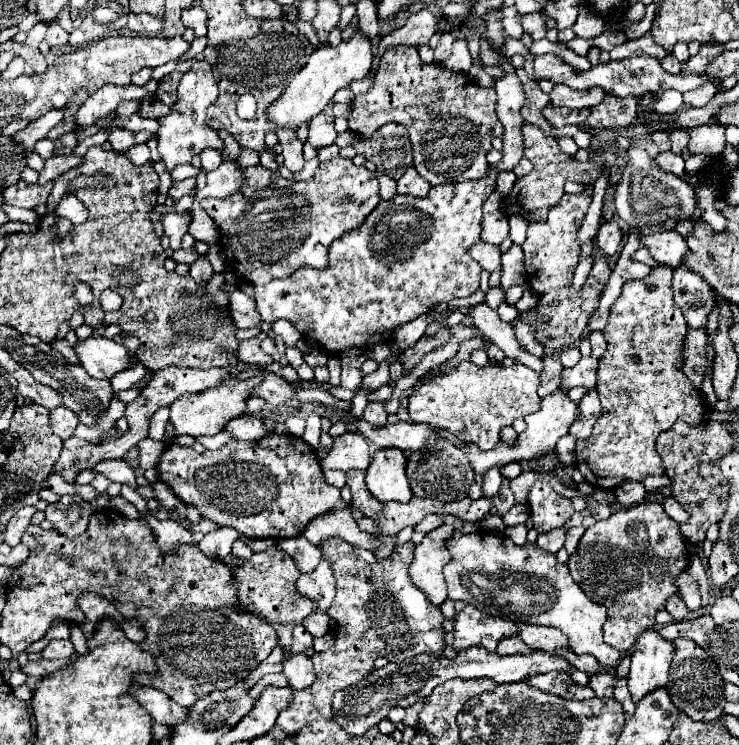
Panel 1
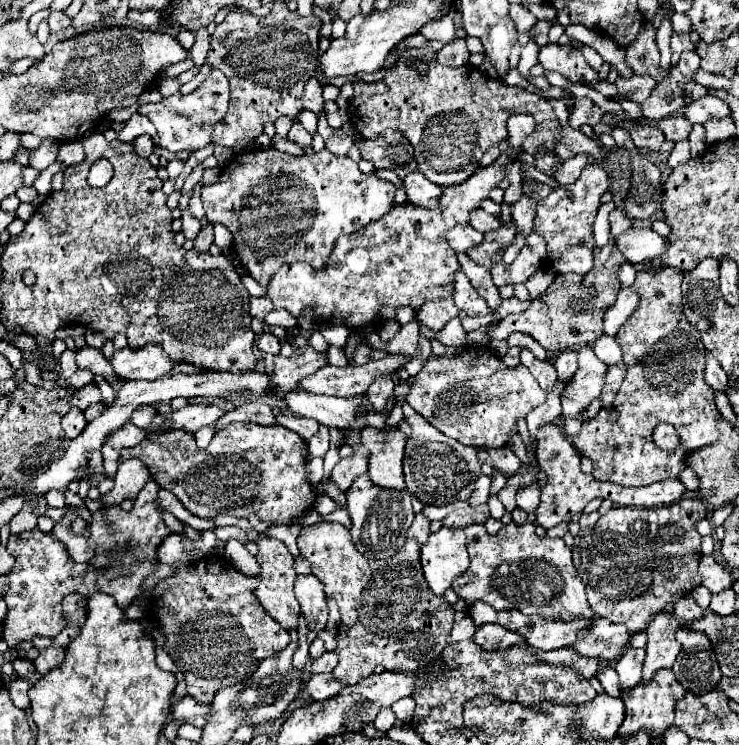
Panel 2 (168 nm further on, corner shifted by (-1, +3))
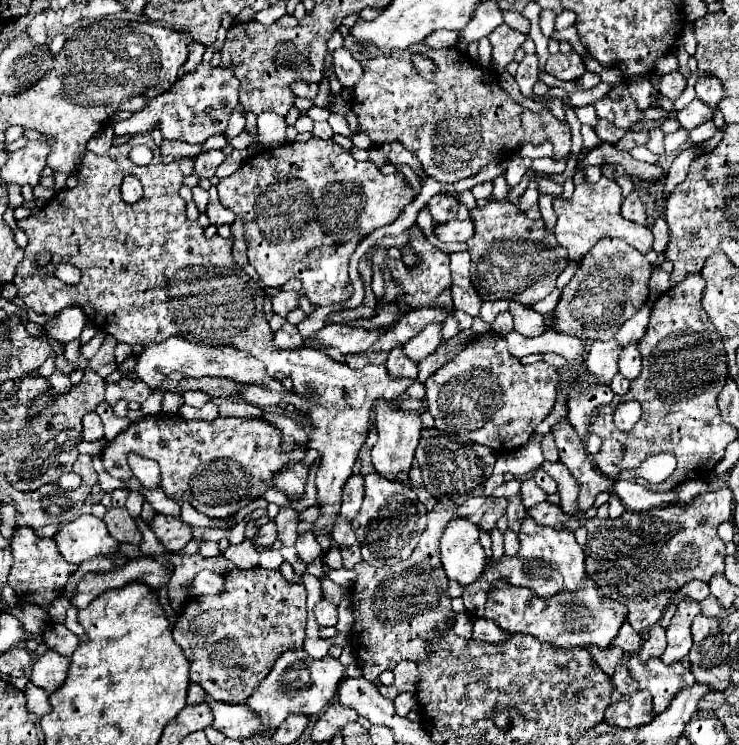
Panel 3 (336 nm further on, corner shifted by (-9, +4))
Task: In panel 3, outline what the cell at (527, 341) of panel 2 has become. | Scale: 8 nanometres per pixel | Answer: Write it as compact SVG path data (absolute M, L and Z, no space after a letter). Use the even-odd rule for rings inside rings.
M510 302L510 308L508 308L514 316L514 330L526 338L530 336L540 336L544 330L546 330L546 320L542 314L530 310L528 306L524 304L518 304L518 302Z

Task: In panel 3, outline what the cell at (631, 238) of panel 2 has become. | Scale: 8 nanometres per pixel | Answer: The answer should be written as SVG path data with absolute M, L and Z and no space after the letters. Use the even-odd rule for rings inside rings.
M604 174L600 176L598 182L590 184L580 184L574 190L572 198L556 198L554 200L554 212L558 216L554 236L562 248L566 248L568 258L578 262L600 238L620 238L626 240L630 246L634 246L640 254L646 254L652 250L652 230L648 226L624 220L620 214L620 202L622 202L622 192L616 180L606 178Z

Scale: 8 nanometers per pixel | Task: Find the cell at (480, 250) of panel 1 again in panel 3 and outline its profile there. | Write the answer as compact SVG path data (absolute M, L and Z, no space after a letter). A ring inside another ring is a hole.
M452 220L452 222L444 222L444 224L436 224L436 236L442 242L468 242L474 236L474 222L468 220Z

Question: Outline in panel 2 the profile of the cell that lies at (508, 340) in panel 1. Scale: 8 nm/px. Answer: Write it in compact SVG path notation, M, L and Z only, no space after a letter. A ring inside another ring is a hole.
M458 271L454 275L452 301L456 303L458 309L466 311L466 315L470 315L470 317L484 317L484 313L490 313L488 303L476 293L476 289L470 283L470 279L462 271Z

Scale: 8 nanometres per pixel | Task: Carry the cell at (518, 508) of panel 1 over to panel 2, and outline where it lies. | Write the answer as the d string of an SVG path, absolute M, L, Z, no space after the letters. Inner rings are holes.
M534 487L518 489L518 507L524 511L534 511L540 505L540 491Z

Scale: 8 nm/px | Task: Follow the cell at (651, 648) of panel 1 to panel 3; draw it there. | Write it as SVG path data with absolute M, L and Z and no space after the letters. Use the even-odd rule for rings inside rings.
M682 600L678 602L678 610L670 620L670 626L666 628L666 638L668 646L660 660L664 664L674 664L680 662L692 648L692 634L690 634L690 624L692 620L700 614L700 604L694 600Z

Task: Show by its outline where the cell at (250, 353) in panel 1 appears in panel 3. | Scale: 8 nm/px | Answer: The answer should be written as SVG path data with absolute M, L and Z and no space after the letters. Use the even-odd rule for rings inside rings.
M284 324L278 332L274 332L274 346L282 348L282 350L292 350L292 348L300 348L304 344L304 338L300 336L298 328L292 324Z

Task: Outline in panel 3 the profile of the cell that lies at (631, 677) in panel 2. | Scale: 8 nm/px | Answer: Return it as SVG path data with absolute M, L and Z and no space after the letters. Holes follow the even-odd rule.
M660 624L650 628L650 638L642 644L640 652L638 652L638 660L640 662L648 662L650 658L656 658L664 652L666 648L666 636L664 636L664 628Z

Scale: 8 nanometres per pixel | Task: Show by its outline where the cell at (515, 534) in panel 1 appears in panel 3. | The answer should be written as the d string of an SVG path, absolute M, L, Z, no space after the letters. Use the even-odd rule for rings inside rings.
M524 480L520 494L522 494L522 504L526 508L532 508L532 506L536 506L536 504L546 500L546 494L534 484L534 480Z

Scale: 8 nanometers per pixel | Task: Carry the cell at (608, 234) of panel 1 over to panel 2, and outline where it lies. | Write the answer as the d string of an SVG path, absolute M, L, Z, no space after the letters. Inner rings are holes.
M614 209L610 213L610 233L612 233L612 237L616 237L618 233L622 233L630 227L632 227L632 219L622 209Z

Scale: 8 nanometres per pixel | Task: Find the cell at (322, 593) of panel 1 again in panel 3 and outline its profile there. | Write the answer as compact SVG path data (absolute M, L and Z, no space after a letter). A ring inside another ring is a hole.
M320 600L314 608L314 616L316 616L316 622L320 626L336 626L338 622L338 608L336 604L328 602L328 600Z

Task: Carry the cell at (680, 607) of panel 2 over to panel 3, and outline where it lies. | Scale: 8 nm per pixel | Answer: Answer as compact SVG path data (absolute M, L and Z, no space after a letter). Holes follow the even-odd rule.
M712 594L700 602L700 608L702 608L702 612L700 612L702 616L718 616L718 614L722 614L722 606L718 604L718 600Z

